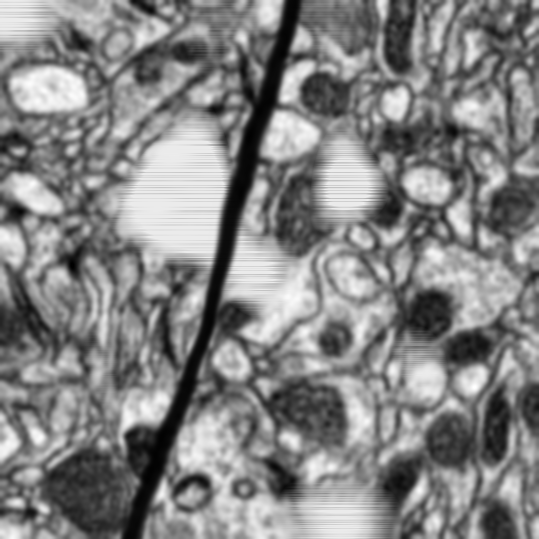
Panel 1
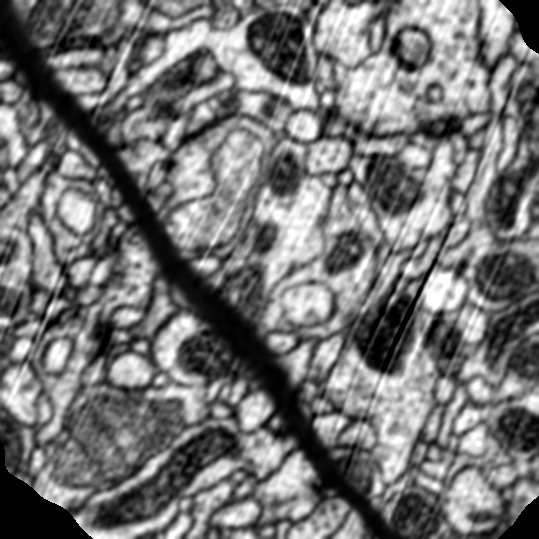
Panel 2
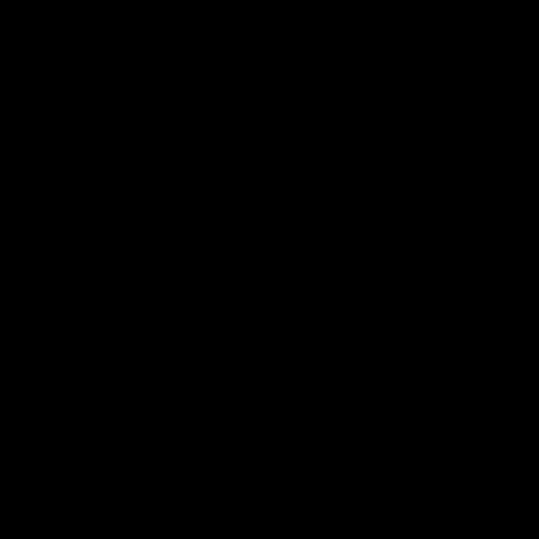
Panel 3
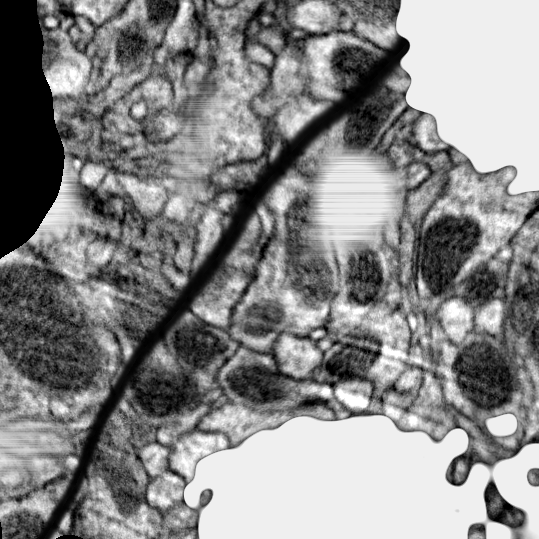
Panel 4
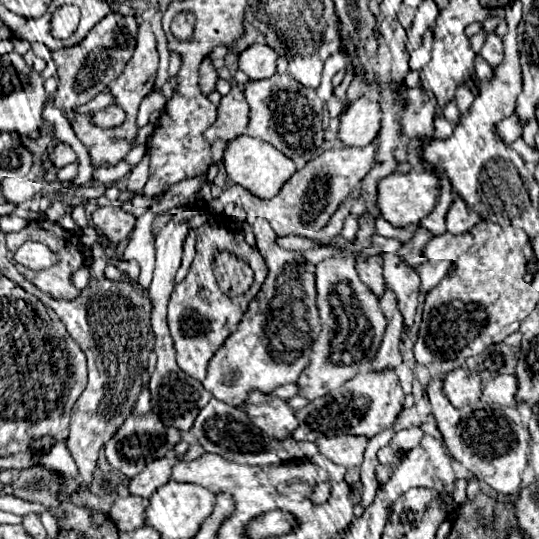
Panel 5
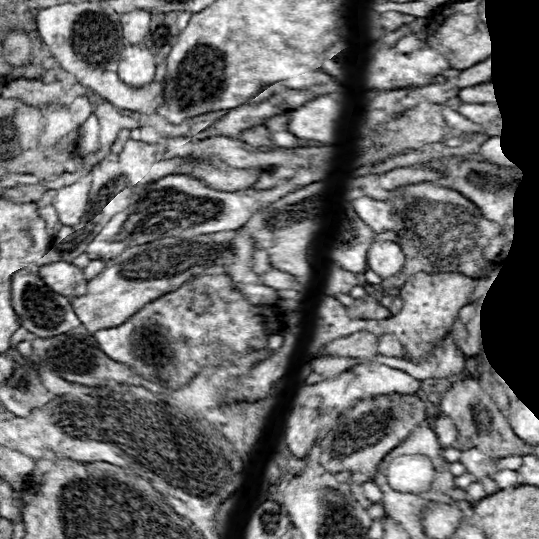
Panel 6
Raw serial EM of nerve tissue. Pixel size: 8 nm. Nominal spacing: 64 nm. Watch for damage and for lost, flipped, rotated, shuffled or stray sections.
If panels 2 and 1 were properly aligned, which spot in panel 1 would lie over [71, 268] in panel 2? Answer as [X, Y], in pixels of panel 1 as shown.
[212, 117]

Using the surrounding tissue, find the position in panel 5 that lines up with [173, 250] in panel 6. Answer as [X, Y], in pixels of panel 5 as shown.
[299, 313]

